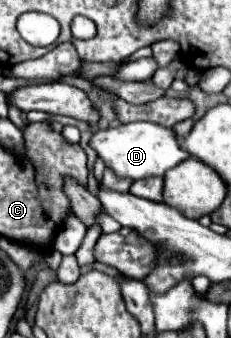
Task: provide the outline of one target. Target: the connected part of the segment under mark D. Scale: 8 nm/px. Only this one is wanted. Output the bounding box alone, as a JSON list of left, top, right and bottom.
[90,121,190,181]

